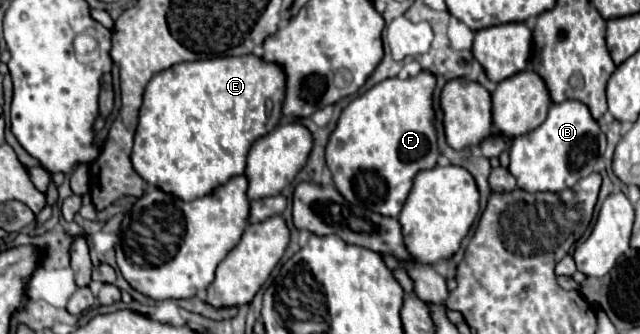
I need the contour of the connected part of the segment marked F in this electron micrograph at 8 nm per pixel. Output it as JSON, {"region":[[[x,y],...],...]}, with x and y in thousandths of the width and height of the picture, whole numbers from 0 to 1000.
{"region":[[[670,216],[636,240],[605,234],[533,335],[508,467],[523,563],[542,605],[598,647],[623,647],[648,521],[673,509],[686,473],[677,383],[677,263],[680,228]]]}

